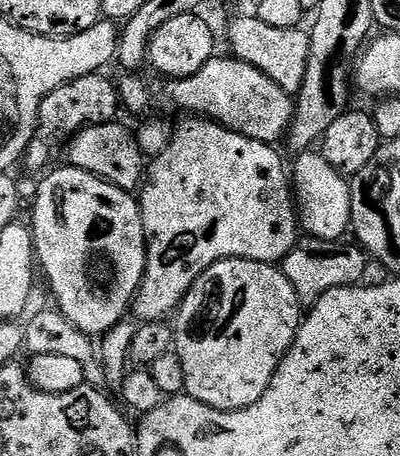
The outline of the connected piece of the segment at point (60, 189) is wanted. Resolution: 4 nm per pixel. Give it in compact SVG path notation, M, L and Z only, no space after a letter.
M65 167L66 169L58 169L55 173L47 172L46 178L41 178L38 193L32 200L34 206L34 225L32 224L32 232L34 238L34 252L36 254L37 264L40 266L40 273L46 276L46 281L50 284L50 289L54 292L54 297L58 300L56 309L62 313L68 320L75 325L80 332L86 334L91 339L98 339L103 334L109 332L110 329L116 327L121 321L125 321L131 312L134 304L134 297L138 294L138 289L142 286L144 279L144 271L146 270L146 236L144 235L144 223L142 222L142 210L139 202L134 201L129 192L120 187L116 187L111 181L107 181L104 177L97 177L83 169L73 167Z

